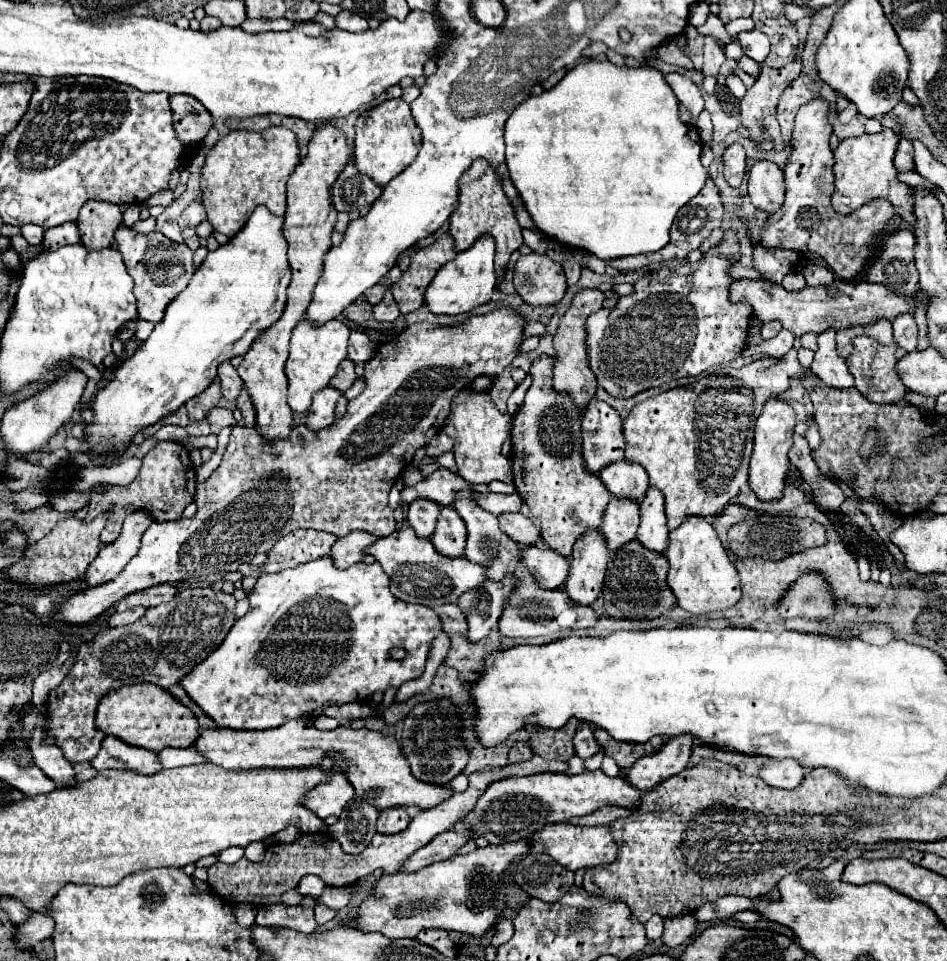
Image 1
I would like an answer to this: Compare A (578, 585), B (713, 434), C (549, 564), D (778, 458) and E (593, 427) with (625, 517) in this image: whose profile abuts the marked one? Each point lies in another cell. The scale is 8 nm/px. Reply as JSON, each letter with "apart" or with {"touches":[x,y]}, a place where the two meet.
{"A":{"touches":[605,540]},"B":"apart","C":"apart","D":"apart","E":"apart"}

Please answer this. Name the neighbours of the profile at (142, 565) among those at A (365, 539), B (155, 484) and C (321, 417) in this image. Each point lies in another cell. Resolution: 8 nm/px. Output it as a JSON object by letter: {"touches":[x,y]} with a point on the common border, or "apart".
{"A":{"touches":[359,530]},"B":{"touches":[166,521]},"C":{"touches":[317,430]}}

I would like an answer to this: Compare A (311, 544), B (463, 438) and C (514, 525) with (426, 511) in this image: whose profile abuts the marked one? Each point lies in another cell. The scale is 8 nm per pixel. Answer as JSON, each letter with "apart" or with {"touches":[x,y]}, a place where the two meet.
{"A":"apart","B":"apart","C":"apart"}

